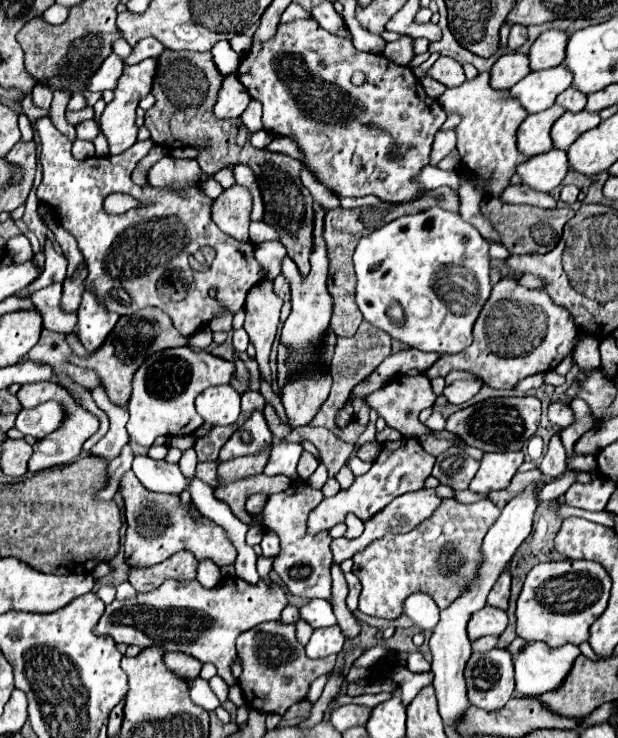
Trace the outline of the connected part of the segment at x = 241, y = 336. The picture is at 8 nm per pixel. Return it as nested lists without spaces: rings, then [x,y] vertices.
[[[244,329],[234,331],[234,335],[232,335],[232,347],[238,353],[244,353],[246,351],[246,347],[248,347],[248,335],[246,335]]]

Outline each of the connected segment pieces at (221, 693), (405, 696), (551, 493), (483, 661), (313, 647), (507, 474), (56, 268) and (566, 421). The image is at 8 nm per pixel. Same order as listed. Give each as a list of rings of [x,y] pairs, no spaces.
[[[214,675],[214,677],[210,679],[210,687],[212,687],[212,691],[216,693],[216,697],[220,699],[220,703],[224,703],[224,701],[228,699],[228,685],[224,683],[224,679],[222,679],[220,675]]]
[[[392,667],[386,671],[386,677],[390,677],[392,681],[396,681],[400,685],[400,693],[402,693],[402,701],[408,705],[412,697],[418,695],[418,691],[426,685],[432,683],[432,673],[412,673],[404,667]]]
[[[575,472],[570,473],[561,479],[546,483],[542,489],[538,490],[538,497],[541,502],[550,501],[563,496],[566,491],[576,482]]]
[[[492,649],[488,653],[474,651],[466,663],[464,679],[470,703],[486,711],[496,711],[514,693],[512,655],[506,649]]]
[[[326,627],[320,631],[314,631],[310,643],[306,645],[306,655],[310,659],[322,659],[328,655],[338,655],[344,647],[346,637],[338,627]]]
[[[486,453],[480,461],[480,469],[470,483],[470,491],[474,493],[490,493],[500,491],[510,485],[510,479],[518,471],[524,461],[524,453]]]
[[[49,239],[45,243],[45,252],[44,271],[42,271],[42,275],[34,283],[30,283],[28,287],[20,289],[16,293],[16,297],[30,297],[34,291],[38,291],[38,289],[42,289],[42,287],[46,287],[46,285],[50,285],[54,281],[60,281],[62,283],[66,279],[66,265],[68,265],[68,261],[66,261],[66,257],[63,254],[54,251],[51,244],[49,244]]]
[[[562,401],[552,403],[548,409],[548,419],[560,427],[568,427],[574,423],[574,413],[570,409],[570,405],[564,405]]]

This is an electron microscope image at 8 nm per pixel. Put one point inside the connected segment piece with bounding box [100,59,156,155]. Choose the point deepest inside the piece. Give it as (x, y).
(118, 118)

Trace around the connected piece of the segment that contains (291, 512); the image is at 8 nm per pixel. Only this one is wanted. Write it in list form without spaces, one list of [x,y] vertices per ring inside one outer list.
[[[294,479],[288,489],[276,495],[270,495],[266,499],[266,505],[262,509],[262,525],[266,531],[276,533],[280,539],[282,549],[280,549],[280,555],[274,559],[272,569],[280,575],[286,589],[298,597],[330,601],[332,599],[332,591],[330,591],[330,563],[332,563],[330,541],[332,537],[328,535],[328,531],[310,535],[306,529],[310,511],[316,509],[322,499],[324,499],[322,491],[312,489],[302,479]]]

